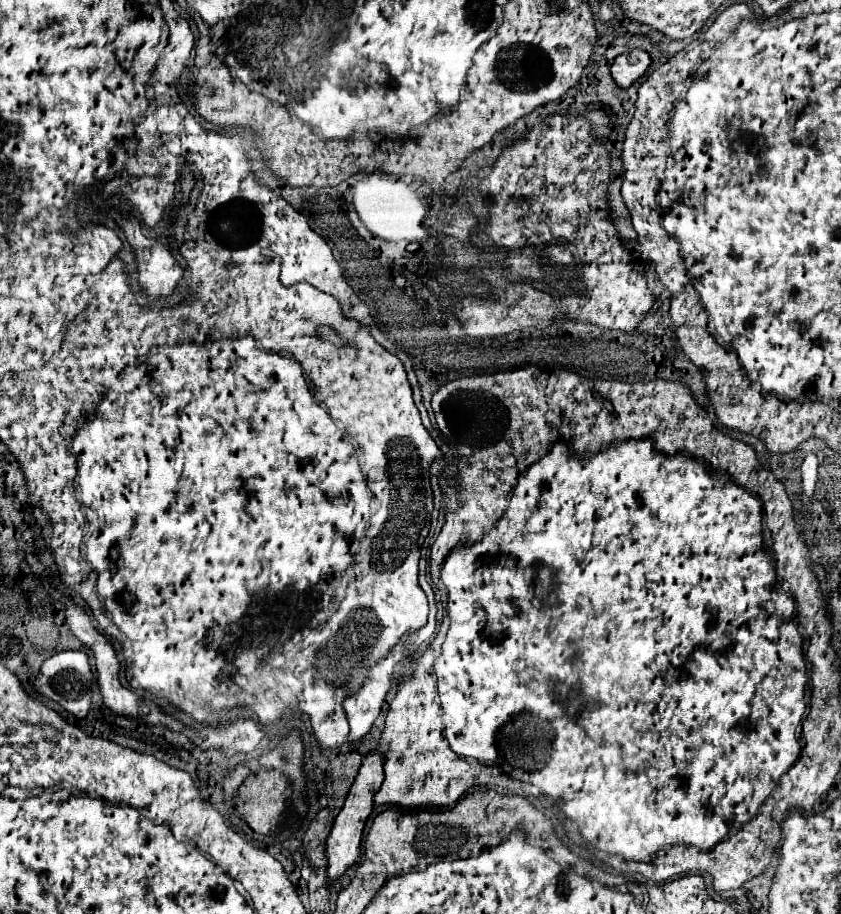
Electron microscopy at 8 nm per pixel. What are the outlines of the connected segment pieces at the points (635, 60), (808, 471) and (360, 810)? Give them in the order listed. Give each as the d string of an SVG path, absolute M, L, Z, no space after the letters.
M634 49L630 53L622 53L614 59L612 67L610 67L610 73L612 73L612 79L616 81L618 87L626 89L630 87L638 77L644 75L644 71L648 69L650 65L650 55L642 49Z
M808 455L802 463L802 495L806 499L814 495L816 483L818 483L818 459L816 455Z
M376 751L368 753L362 761L362 767L360 767L360 773L354 781L354 785L350 787L350 793L346 797L346 803L342 807L342 811L338 813L336 821L334 821L334 827L326 839L326 877L330 881L338 881L342 879L354 865L358 865L358 859L360 859L360 839L362 839L362 829L364 829L364 823L368 819L368 815L372 813L372 797L374 793L380 789L384 781L384 773L382 773L382 755L378 755Z

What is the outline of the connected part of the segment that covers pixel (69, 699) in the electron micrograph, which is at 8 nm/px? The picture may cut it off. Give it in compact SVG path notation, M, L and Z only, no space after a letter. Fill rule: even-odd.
M62 651L62 653L48 657L42 663L40 673L34 679L34 691L38 695L46 697L46 699L56 701L70 715L84 719L88 709L90 709L90 697L92 697L90 679L92 679L92 671L90 671L90 663L88 663L86 653L82 653L82 651Z

